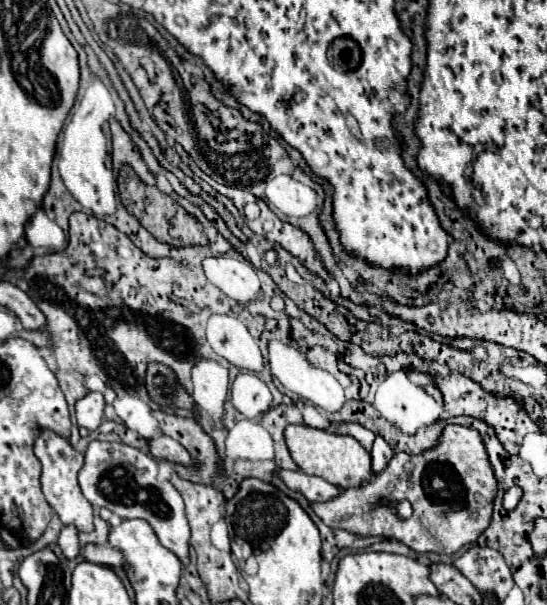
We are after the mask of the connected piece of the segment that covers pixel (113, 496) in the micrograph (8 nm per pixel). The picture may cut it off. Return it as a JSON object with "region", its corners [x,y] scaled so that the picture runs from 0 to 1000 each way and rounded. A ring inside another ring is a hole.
{"region":[[[170,727],[155,747],[155,770],[144,780],[144,803],[170,836],[196,840],[221,856],[269,860],[291,896],[335,932],[346,929],[346,869],[335,843],[335,823],[313,797],[291,793],[287,764],[280,754],[232,734]]]}

